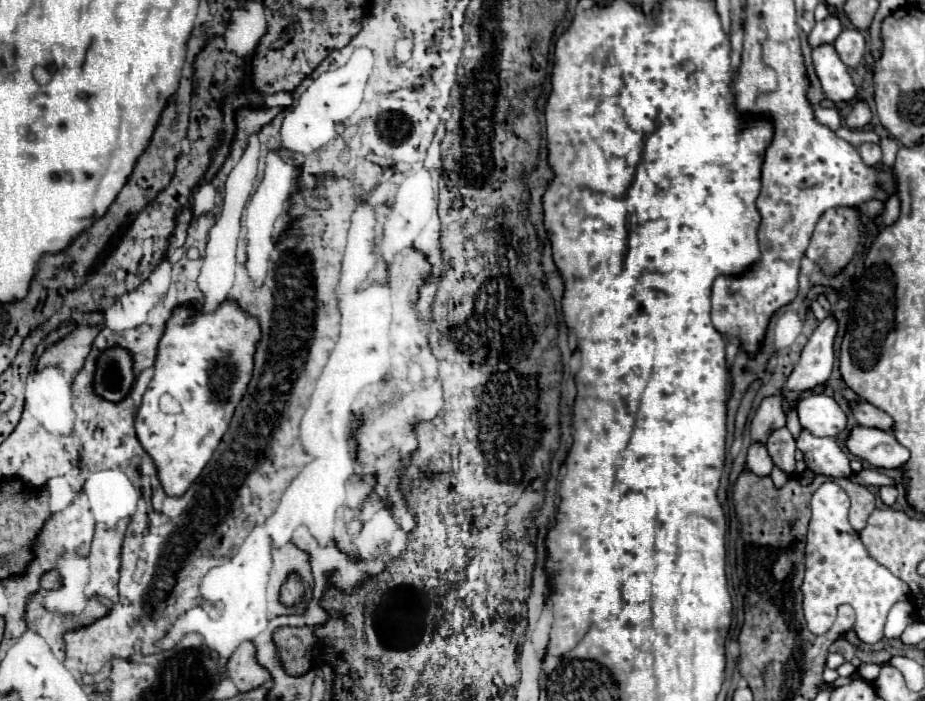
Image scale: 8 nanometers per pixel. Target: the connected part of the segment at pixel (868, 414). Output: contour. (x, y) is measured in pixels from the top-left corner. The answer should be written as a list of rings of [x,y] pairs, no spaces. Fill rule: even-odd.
[[[860,401],[852,405],[854,409],[854,417],[862,427],[872,427],[872,429],[880,429],[880,431],[892,431],[894,429],[894,421],[890,419],[890,415],[886,415],[884,411],[876,409],[874,405],[870,405],[868,401]]]

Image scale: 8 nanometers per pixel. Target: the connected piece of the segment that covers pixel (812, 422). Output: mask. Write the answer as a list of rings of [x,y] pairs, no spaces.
[[[812,395],[800,401],[798,417],[802,427],[818,437],[838,437],[848,425],[842,407],[828,395]]]

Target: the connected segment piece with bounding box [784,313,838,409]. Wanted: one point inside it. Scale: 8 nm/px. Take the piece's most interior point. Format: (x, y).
(815, 365)

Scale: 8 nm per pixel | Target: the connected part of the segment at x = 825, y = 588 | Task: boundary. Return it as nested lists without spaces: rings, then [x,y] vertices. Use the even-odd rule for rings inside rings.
[[[834,481],[824,483],[814,495],[812,495],[812,519],[808,525],[808,543],[806,543],[806,577],[804,577],[804,617],[808,621],[808,627],[812,631],[824,633],[830,629],[830,615],[834,615],[834,609],[842,603],[848,603],[856,611],[856,623],[854,631],[864,643],[878,643],[884,637],[884,623],[890,607],[900,601],[908,599],[908,587],[902,583],[898,577],[894,577],[886,567],[882,567],[864,547],[860,541],[858,533],[850,527],[848,523],[848,509],[850,509],[850,499],[844,493],[840,485]]]

